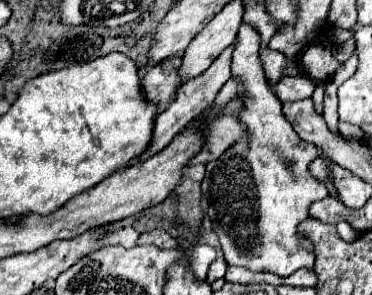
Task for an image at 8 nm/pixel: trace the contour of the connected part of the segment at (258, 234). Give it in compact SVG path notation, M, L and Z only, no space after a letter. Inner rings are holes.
M242 23L234 45L236 49L232 53L232 75L240 77L242 93L246 95L240 121L246 123L250 135L244 141L240 139L236 145L232 145L218 161L210 161L206 165L206 177L202 181L202 195L208 205L206 213L212 221L214 233L218 235L218 241L222 245L224 259L228 265L240 265L252 271L270 271L280 277L288 277L292 275L292 271L298 271L302 267L314 269L312 241L308 241L308 237L300 237L298 225L308 219L308 207L314 201L320 201L328 195L326 187L320 185L308 173L308 163L322 151L316 145L300 141L292 125L282 115L282 103L270 91L268 81L262 71L262 63L258 59L260 35L256 33L256 29Z

